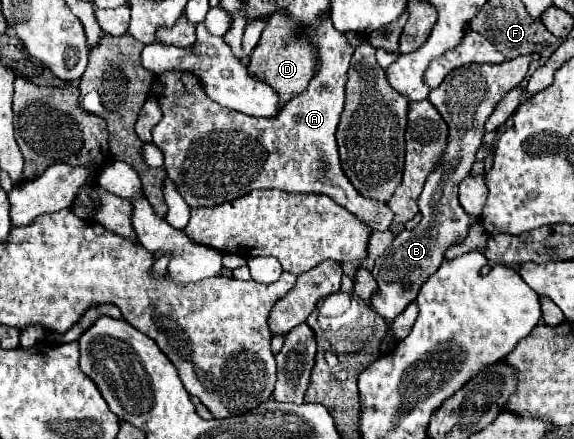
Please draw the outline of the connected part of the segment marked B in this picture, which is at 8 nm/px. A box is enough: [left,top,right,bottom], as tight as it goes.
[372,54,538,352]

